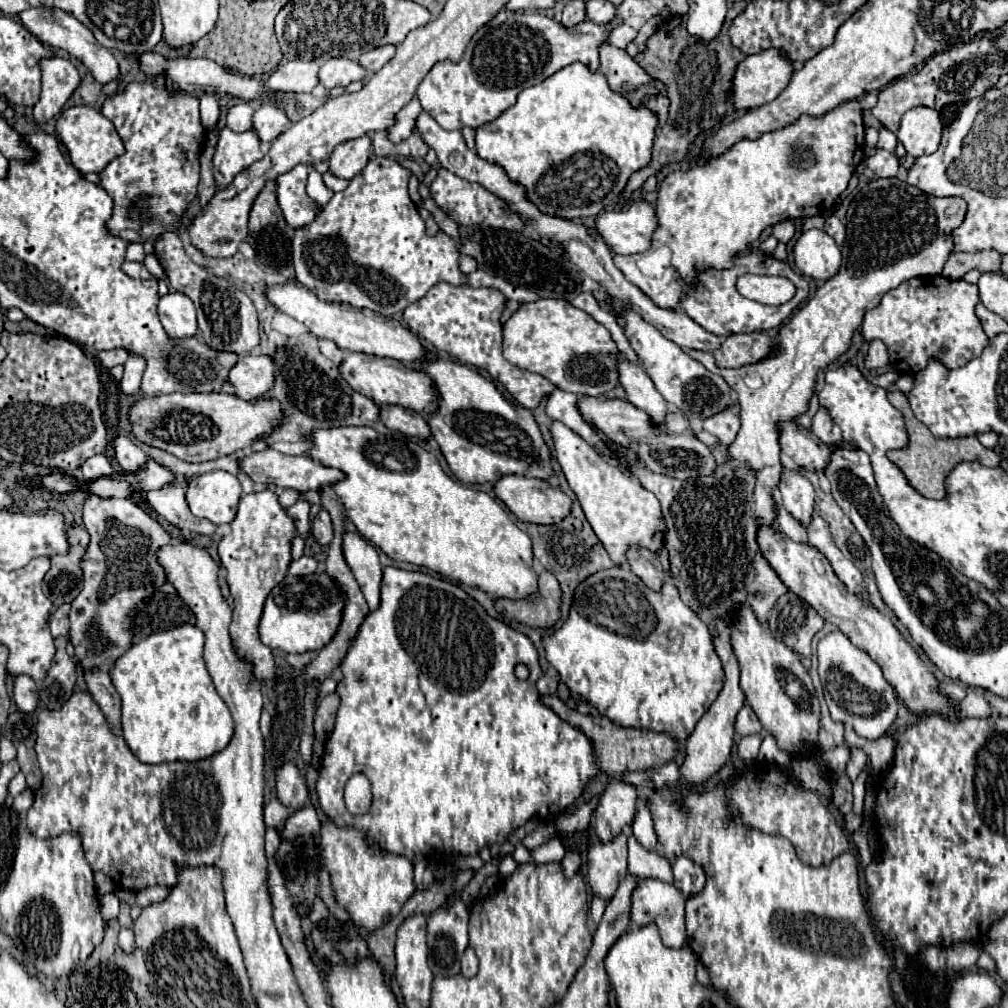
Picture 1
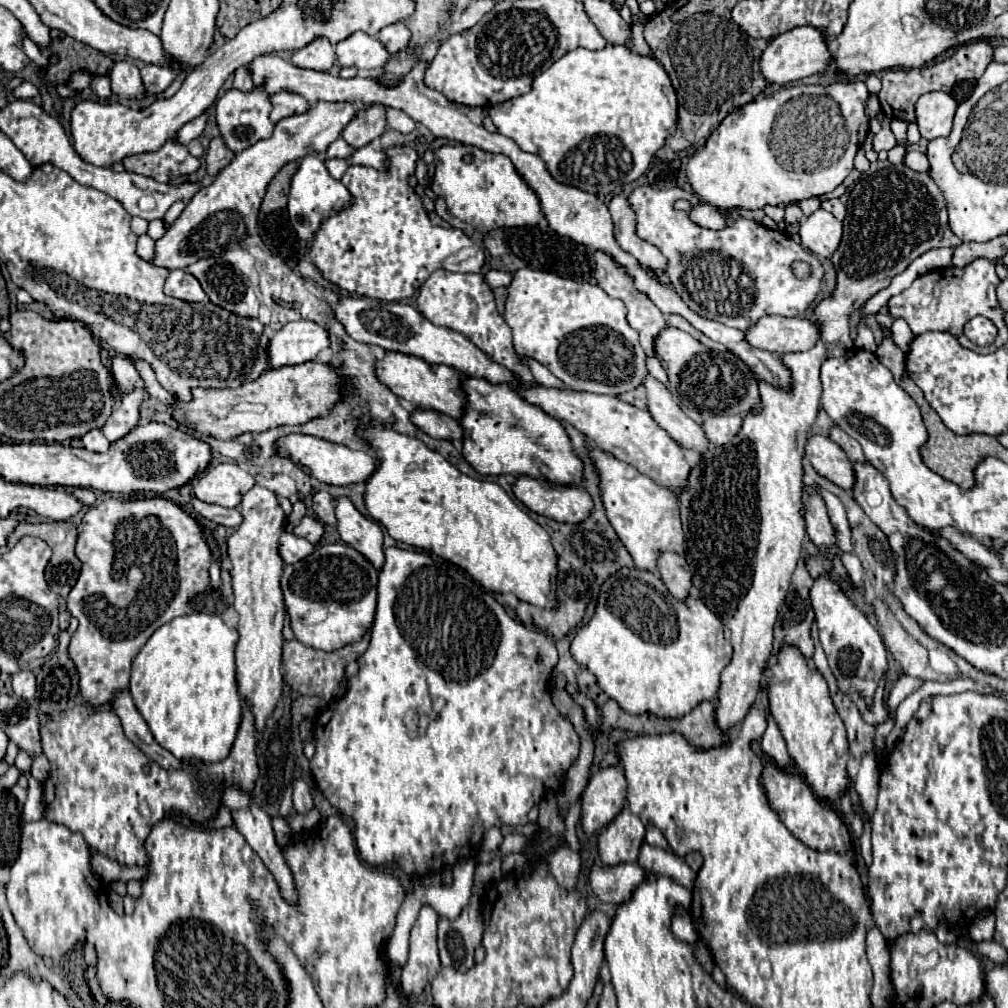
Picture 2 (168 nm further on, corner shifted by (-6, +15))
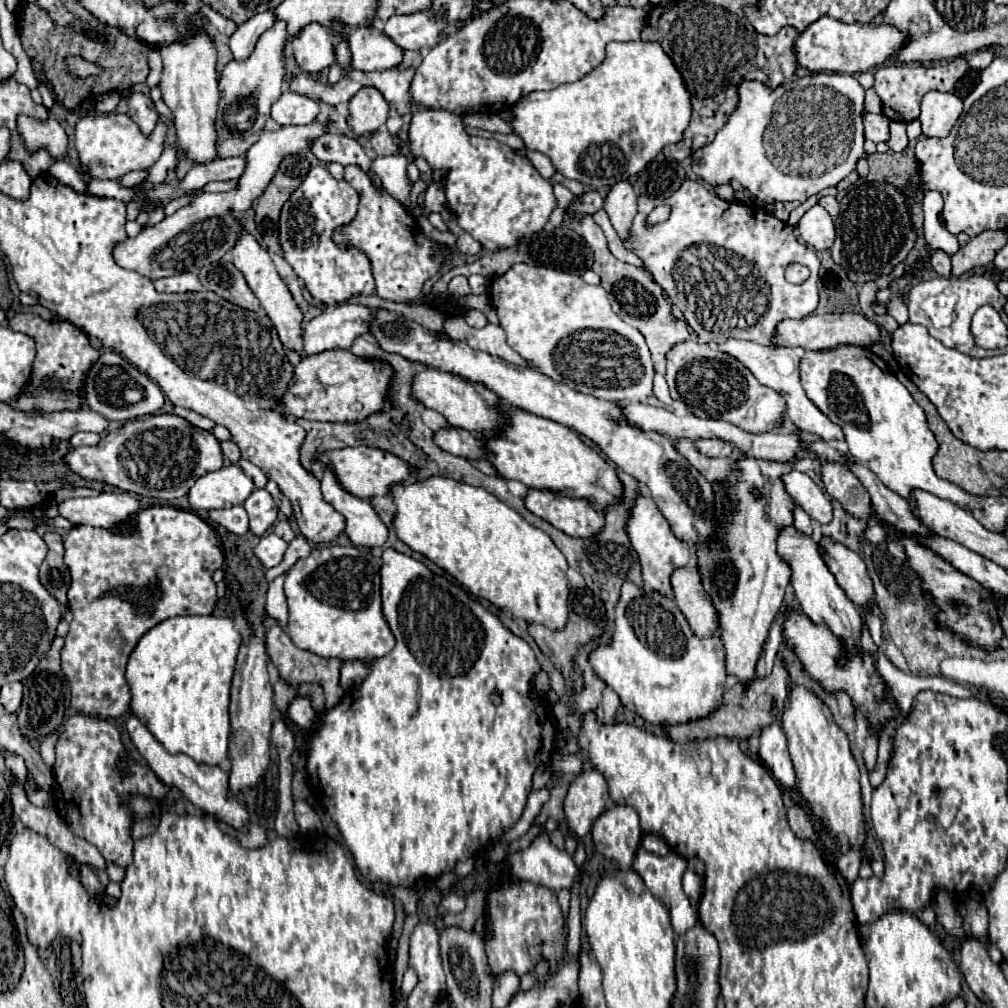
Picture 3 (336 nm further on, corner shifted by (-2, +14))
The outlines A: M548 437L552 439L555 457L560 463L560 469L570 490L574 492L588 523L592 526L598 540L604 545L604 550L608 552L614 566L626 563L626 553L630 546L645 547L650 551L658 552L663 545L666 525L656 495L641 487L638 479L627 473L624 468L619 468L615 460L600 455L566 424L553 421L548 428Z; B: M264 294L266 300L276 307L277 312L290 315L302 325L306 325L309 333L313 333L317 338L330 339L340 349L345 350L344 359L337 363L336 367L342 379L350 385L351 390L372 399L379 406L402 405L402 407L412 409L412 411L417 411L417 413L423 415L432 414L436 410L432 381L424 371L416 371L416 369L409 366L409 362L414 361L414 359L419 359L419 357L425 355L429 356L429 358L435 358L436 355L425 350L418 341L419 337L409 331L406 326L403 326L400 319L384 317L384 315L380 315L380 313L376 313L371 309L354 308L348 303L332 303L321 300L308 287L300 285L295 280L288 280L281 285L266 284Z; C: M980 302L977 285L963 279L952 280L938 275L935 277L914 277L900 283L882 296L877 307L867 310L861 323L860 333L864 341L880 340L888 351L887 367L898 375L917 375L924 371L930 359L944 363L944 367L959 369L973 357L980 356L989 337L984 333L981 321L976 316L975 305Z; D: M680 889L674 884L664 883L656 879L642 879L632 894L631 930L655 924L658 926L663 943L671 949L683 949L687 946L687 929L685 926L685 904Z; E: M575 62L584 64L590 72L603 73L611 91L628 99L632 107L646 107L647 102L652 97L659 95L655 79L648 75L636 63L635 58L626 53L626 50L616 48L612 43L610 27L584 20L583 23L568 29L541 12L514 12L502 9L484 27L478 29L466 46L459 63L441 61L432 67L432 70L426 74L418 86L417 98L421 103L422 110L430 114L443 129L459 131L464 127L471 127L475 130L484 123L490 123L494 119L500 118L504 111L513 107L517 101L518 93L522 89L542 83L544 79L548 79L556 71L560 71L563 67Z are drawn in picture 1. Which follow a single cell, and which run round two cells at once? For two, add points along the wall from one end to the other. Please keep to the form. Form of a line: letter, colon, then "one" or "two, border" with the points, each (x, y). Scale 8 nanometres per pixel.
A: one
B: two, border (345, 350), (355, 350), (367, 354), (396, 358), (408, 364)
C: one
D: one
E: two, border (610, 41), (606, 42), (599, 49), (599, 70)

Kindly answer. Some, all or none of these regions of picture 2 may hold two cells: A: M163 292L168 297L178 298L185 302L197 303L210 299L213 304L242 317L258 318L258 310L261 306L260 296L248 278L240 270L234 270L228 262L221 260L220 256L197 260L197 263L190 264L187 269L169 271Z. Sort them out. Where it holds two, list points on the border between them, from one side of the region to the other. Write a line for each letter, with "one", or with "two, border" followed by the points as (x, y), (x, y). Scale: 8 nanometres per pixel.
A: two, border (186, 270), (201, 285), (207, 298)

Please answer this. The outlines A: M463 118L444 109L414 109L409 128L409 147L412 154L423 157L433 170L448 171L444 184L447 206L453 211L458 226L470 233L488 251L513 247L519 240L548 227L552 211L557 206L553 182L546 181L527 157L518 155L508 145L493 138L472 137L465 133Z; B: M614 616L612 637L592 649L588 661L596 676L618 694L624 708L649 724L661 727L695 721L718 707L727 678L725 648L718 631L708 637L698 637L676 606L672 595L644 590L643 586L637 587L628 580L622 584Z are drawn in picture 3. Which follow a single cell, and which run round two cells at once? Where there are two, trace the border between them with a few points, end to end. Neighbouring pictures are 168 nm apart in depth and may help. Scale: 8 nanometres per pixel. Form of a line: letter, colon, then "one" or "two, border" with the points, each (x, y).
A: one
B: one

